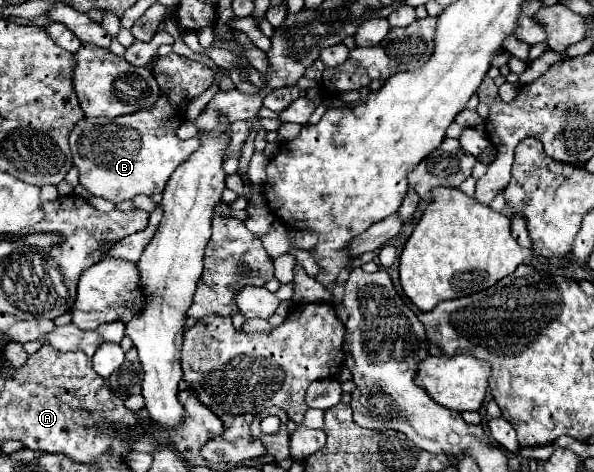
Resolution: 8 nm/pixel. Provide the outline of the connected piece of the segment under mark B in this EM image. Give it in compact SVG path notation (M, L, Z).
M176 53L158 57L154 77L160 87L158 101L144 111L122 117L84 117L70 131L70 151L74 167L80 173L80 185L94 197L112 203L134 199L136 195L162 193L174 169L200 146L200 138L187 140L176 136L176 129L186 119L186 107L202 95L214 81L212 69Z

